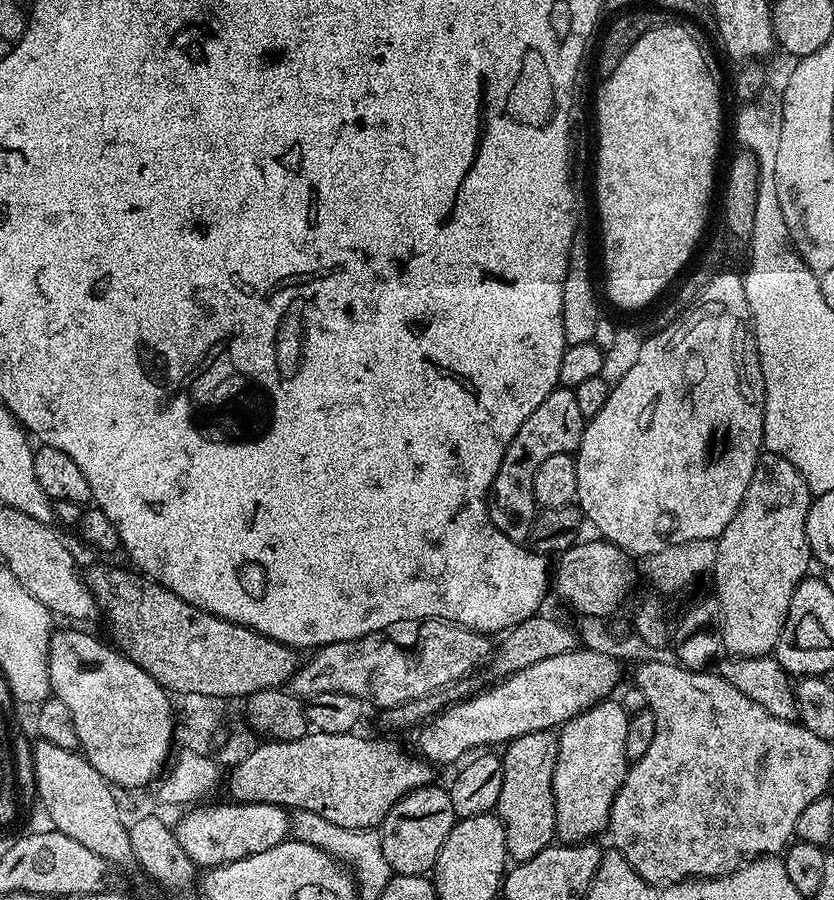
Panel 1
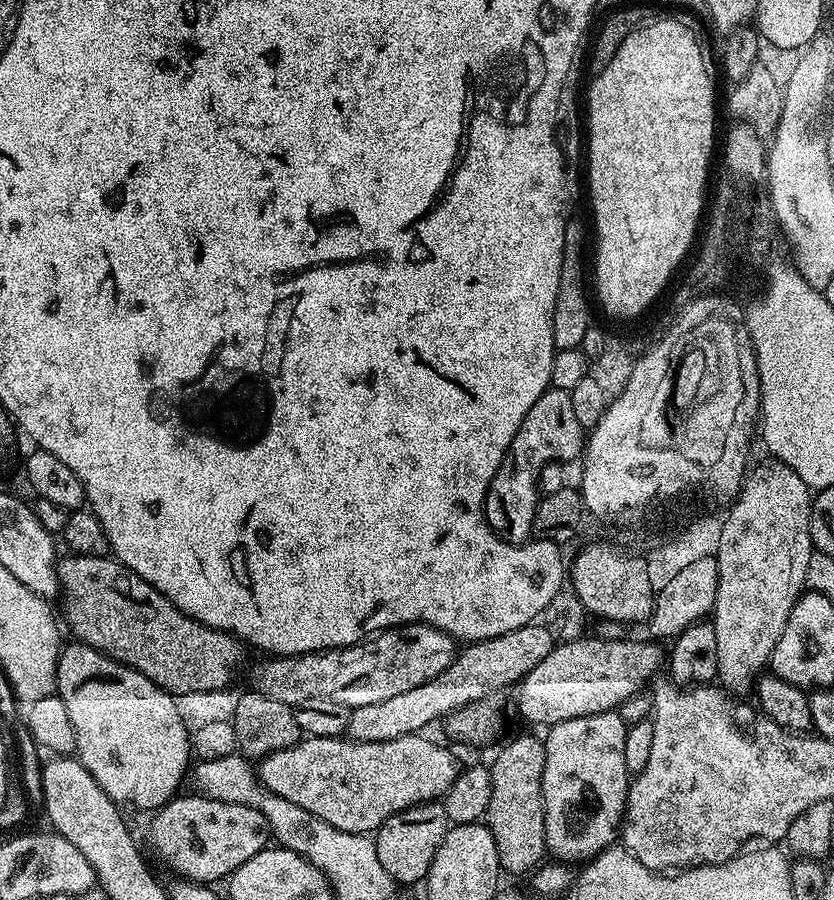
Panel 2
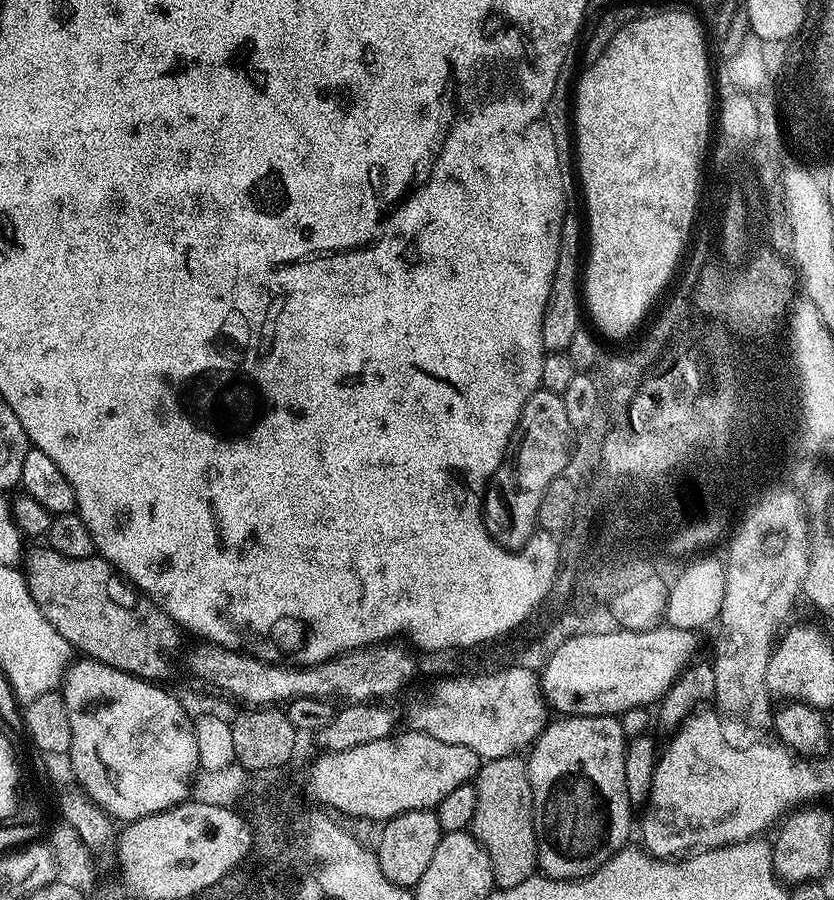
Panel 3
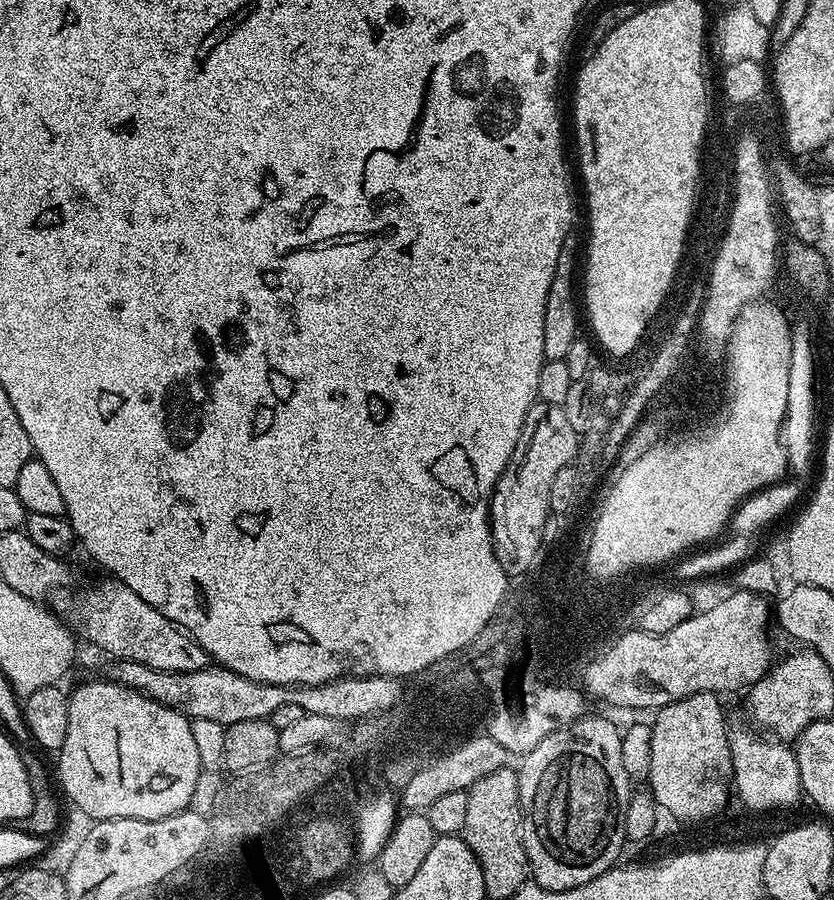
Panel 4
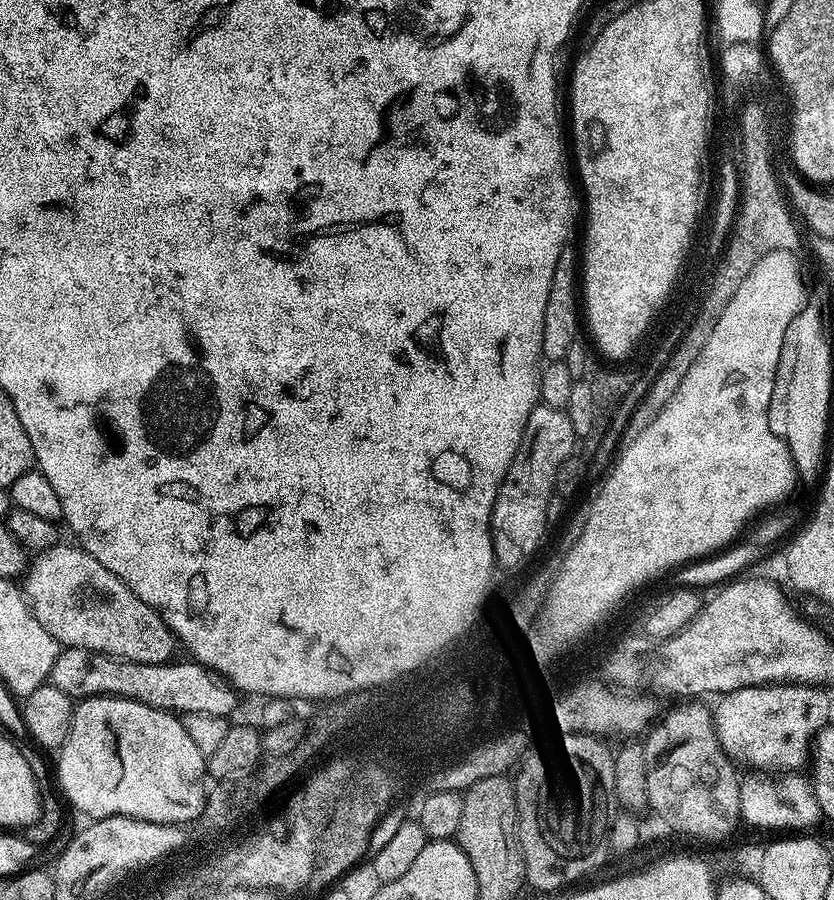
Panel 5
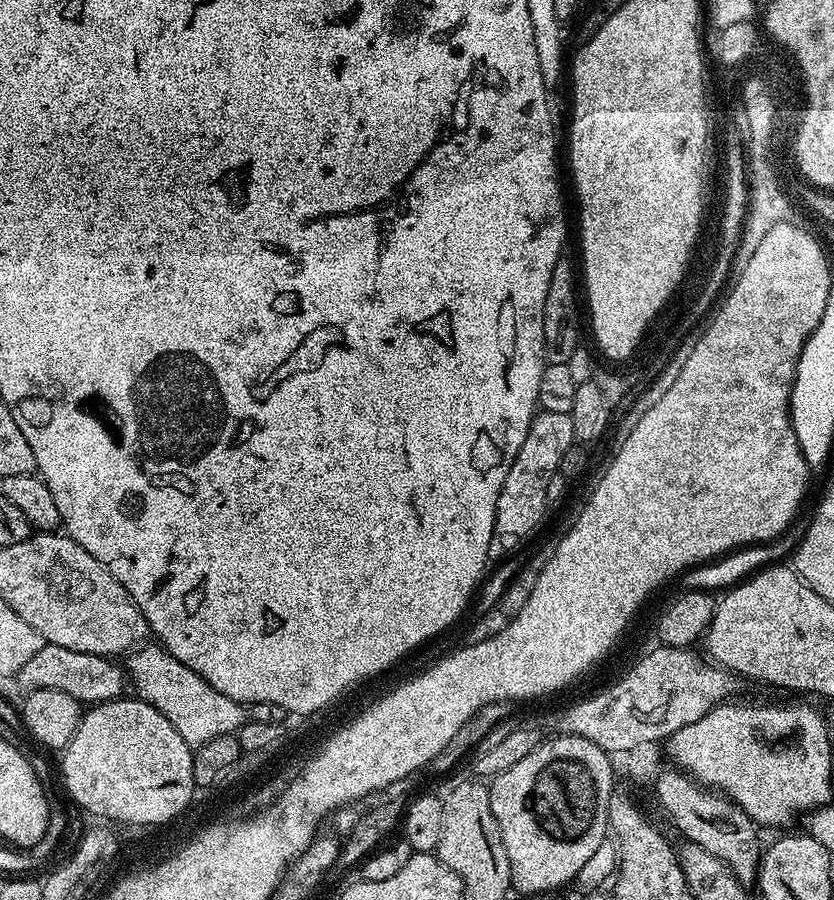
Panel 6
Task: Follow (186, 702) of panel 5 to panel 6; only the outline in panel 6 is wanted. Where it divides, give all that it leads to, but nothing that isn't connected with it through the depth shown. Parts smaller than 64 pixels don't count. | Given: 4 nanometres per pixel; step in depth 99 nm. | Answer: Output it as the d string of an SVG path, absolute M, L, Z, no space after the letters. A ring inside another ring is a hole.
M41 643L38 654L22 666L14 677L24 687L25 693L34 690L62 690L62 694L70 694L82 706L93 704L105 704L107 700L118 700L125 695L126 672L120 668L115 659L98 654L86 654L82 650L66 650L66 646L54 646L53 644Z

